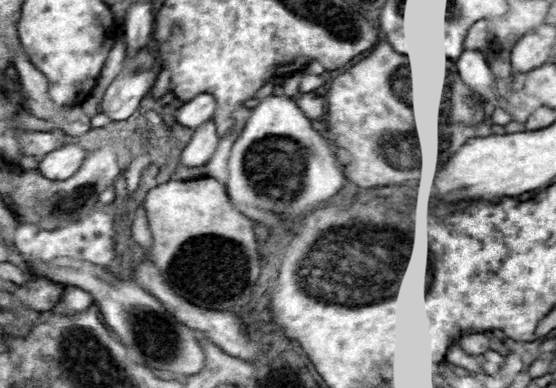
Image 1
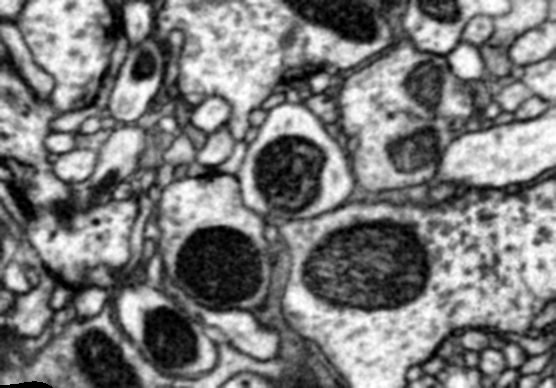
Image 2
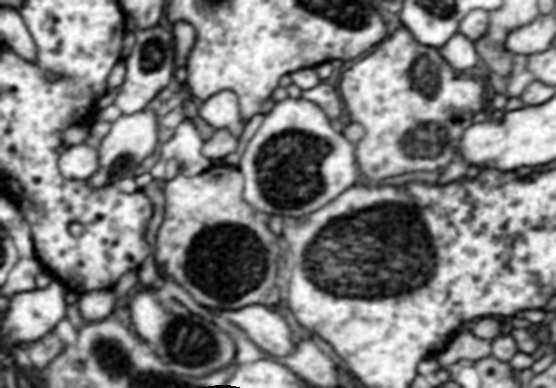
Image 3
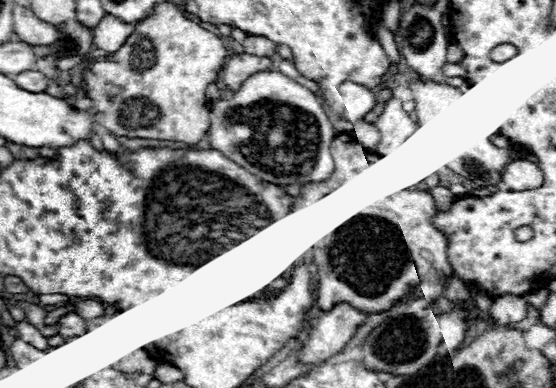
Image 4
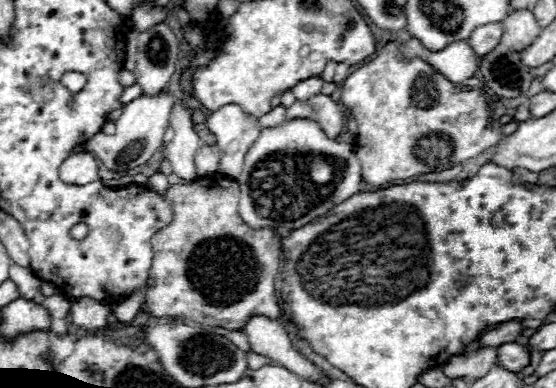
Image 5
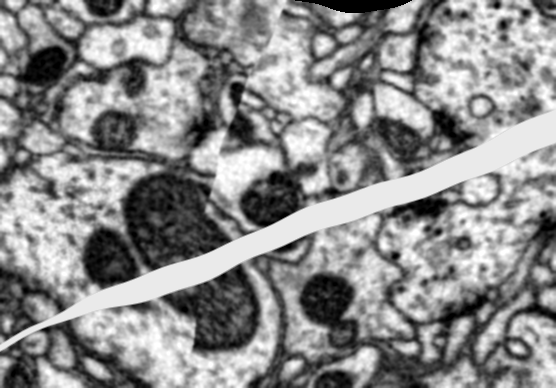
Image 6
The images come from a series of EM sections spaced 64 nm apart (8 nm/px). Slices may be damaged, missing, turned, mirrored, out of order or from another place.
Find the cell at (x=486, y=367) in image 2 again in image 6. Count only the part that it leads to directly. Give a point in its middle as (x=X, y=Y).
(x=34, y=343)

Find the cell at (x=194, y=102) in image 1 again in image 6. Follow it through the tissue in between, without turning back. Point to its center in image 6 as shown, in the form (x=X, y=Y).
(x=304, y=142)

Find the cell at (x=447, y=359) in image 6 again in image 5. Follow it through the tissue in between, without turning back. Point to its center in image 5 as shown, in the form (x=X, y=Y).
(x=92, y=316)

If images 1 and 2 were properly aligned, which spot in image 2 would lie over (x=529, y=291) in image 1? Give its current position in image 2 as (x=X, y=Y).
(x=523, y=286)

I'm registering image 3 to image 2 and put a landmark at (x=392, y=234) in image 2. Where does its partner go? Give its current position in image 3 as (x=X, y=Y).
(x=394, y=223)

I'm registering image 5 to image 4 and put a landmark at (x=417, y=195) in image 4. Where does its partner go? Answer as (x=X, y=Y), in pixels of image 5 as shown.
(x=179, y=190)

